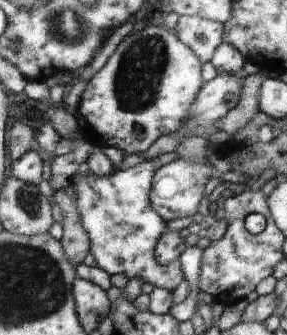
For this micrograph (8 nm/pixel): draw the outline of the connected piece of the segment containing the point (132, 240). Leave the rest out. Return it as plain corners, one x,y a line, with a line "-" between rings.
147,159
133,168
115,169
107,176
78,172
70,182
76,191
76,209
88,234
90,253
95,256
98,267
110,276
125,274
129,279
139,278
173,293
186,279
182,263
177,260
164,265
157,258
153,260
155,236
165,232
162,215
150,201
156,168
153,160

